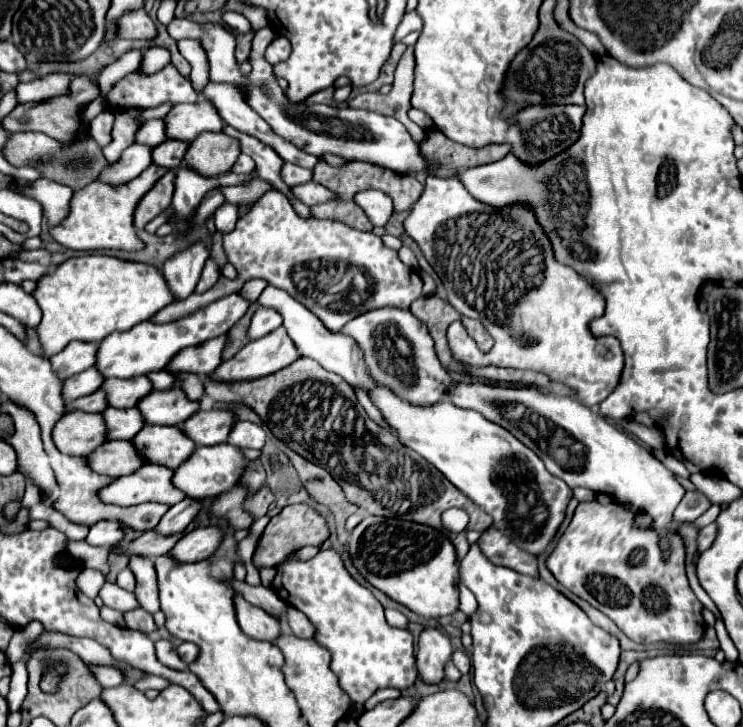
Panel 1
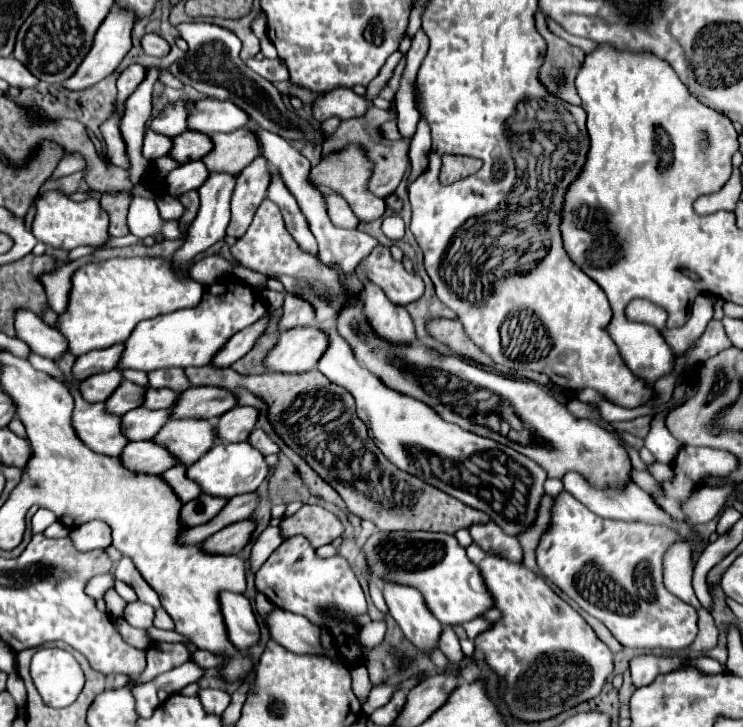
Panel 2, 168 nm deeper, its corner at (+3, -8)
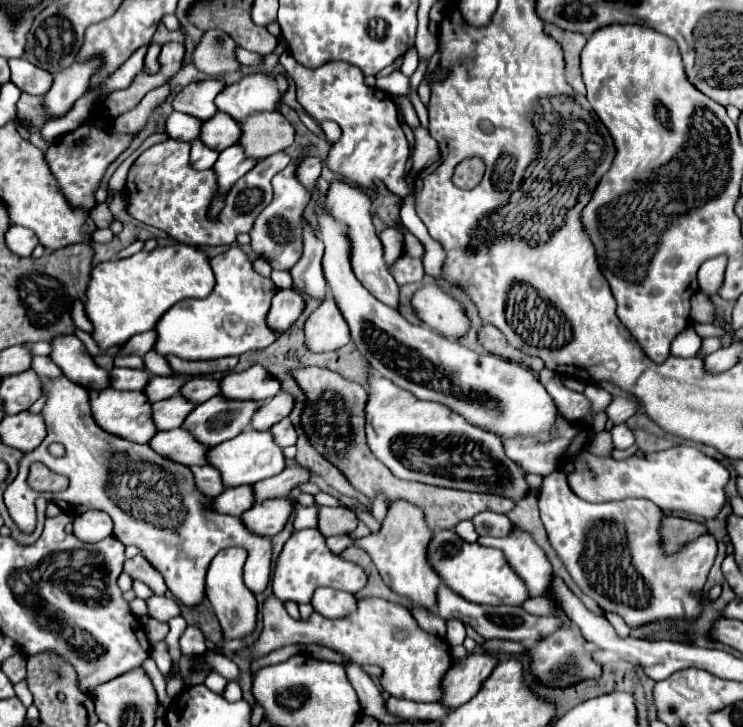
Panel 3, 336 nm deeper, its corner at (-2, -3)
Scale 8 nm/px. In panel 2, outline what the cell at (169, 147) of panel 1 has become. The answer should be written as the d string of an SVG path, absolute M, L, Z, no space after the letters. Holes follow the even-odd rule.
M185 130L181 136L173 138L173 152L171 156L185 164L187 160L201 160L213 150L213 142L207 134L197 130Z

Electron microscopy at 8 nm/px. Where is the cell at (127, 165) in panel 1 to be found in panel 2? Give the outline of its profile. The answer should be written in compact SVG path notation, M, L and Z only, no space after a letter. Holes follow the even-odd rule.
M147 130L145 132L145 146L143 146L143 156L153 162L155 158L161 158L165 154L169 154L169 150L173 148L173 138L159 134L155 130Z

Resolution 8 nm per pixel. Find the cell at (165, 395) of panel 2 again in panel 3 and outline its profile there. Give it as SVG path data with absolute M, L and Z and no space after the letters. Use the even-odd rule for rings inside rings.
M192 377L184 381L180 387L180 393L184 399L190 399L192 403L202 403L214 395L218 395L218 381L216 379L206 379L206 377Z

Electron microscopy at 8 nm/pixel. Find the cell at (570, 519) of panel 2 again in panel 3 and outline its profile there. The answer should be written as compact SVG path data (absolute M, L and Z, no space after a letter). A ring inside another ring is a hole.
M556 473L544 477L538 503L552 549L576 585L606 613L620 615L630 629L660 619L700 617L700 589L716 557L716 539L710 533L698 535L678 553L666 553L660 537L666 513L660 507L646 499L588 503L570 489L566 475Z

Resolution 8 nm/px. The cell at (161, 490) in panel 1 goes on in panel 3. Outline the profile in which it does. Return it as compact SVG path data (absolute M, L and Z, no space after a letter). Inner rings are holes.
M198 465L198 467L190 467L192 475L194 475L194 483L196 487L210 497L216 497L222 493L224 485L220 479L220 473L212 467L212 465Z

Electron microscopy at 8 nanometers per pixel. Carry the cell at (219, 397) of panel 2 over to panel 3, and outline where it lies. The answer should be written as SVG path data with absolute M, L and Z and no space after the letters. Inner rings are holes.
M252 365L244 373L228 373L220 379L220 395L228 399L270 399L280 391L280 383L264 371L262 365Z

